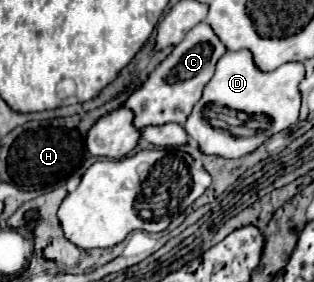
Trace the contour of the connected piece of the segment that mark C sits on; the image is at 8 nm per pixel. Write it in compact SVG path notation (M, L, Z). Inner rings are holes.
M200 23L188 31L188 35L174 47L174 51L148 75L146 83L130 95L126 107L134 111L134 125L138 129L150 125L180 123L184 125L192 107L202 97L206 83L214 75L216 61L226 53L224 43L216 37L208 23Z

